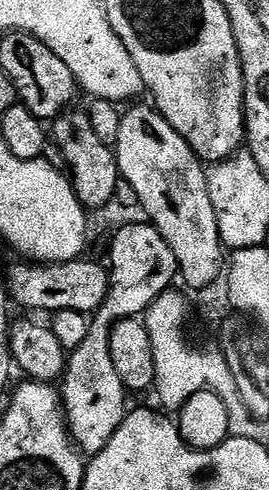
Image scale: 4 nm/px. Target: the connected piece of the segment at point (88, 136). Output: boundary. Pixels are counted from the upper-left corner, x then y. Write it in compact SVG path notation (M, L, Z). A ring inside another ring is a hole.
M76 109L65 110L59 118L51 123L50 138L62 150L64 165L70 175L78 200L89 211L94 211L115 199L116 189L122 181L120 165L116 159L115 149L102 144L102 140L98 140L98 135L94 133L94 127L90 125L87 109Z

